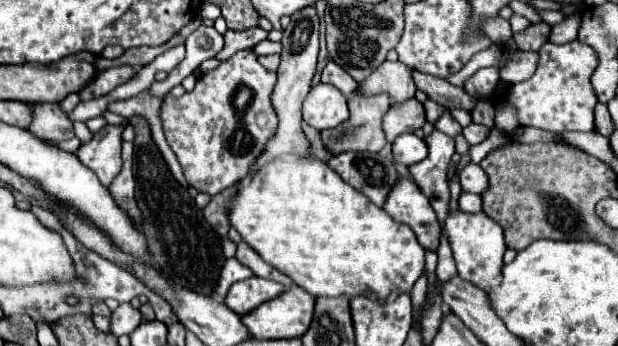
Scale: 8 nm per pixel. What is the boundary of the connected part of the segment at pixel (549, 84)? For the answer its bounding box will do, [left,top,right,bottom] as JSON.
[494,40,598,132]

